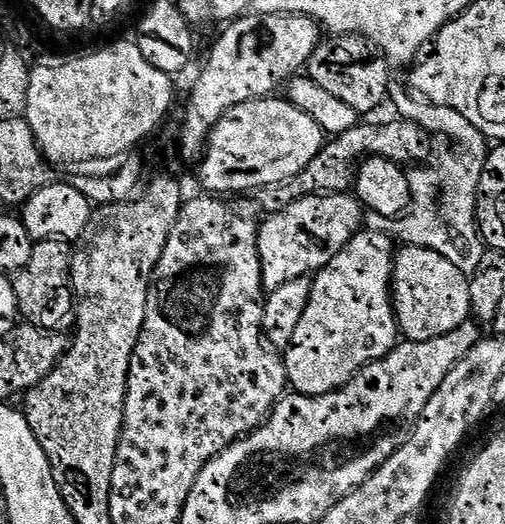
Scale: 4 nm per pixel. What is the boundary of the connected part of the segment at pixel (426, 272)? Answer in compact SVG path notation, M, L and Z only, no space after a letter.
M403 246L393 256L391 269L391 303L395 310L395 323L401 329L403 336L412 341L424 340L432 334L441 334L450 331L458 324L468 321L472 311L470 302L470 288L468 277L458 268L456 261L431 249Z

